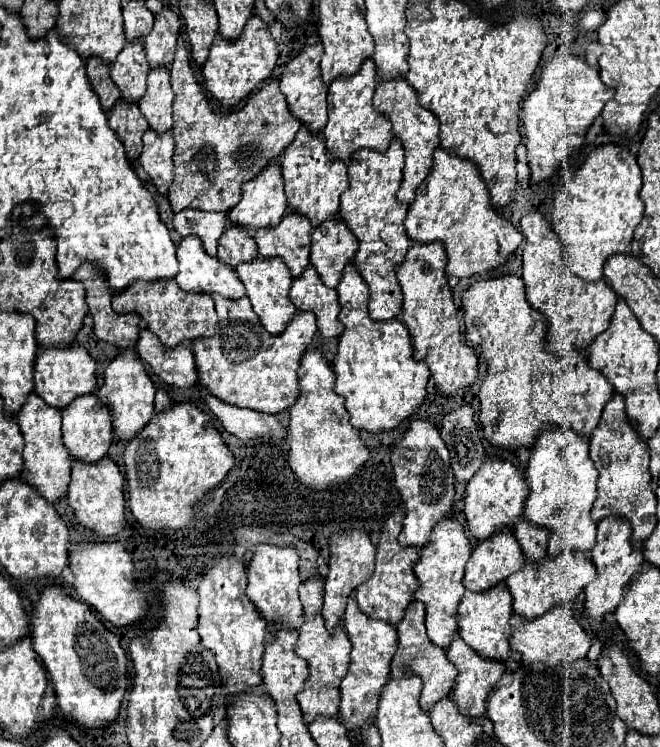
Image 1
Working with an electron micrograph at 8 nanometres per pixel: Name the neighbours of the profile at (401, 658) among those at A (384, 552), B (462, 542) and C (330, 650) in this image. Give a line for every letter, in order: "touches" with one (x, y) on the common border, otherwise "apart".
A: touches (404, 612)
B: touches (425, 627)
C: apart

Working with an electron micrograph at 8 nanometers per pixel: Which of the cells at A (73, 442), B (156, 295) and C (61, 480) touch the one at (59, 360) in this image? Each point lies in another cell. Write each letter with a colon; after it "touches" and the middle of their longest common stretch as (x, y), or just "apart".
A: touches (77, 397)
B: apart
C: touches (46, 402)

